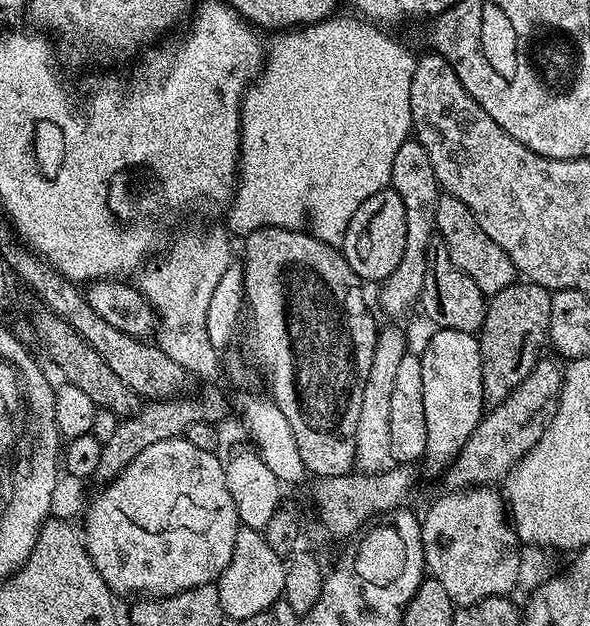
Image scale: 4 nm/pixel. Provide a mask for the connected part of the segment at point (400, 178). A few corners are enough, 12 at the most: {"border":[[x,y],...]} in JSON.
{"border":[[407,139],[389,188],[404,202],[404,256],[378,301],[402,317],[422,296],[440,186],[428,151]]}

